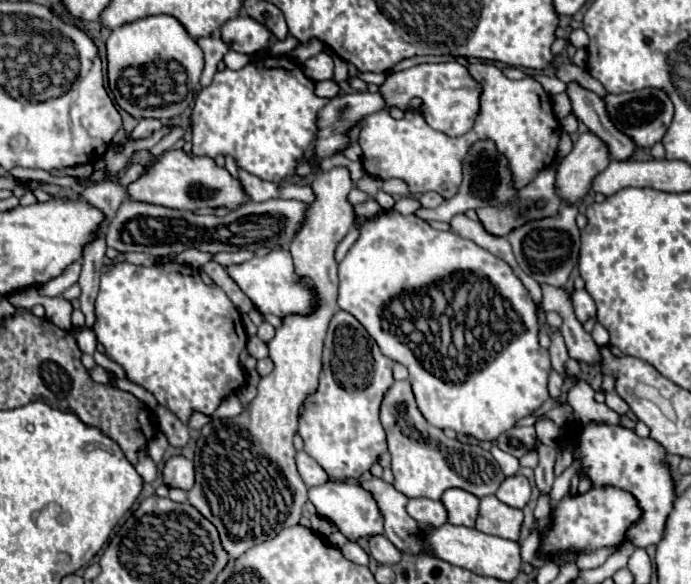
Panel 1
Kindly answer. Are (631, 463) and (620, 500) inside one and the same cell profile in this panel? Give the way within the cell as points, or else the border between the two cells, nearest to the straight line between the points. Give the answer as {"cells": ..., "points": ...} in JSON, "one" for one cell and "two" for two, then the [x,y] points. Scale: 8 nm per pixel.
{"cells":"two","points":[[593,486],[623,489],[636,497],[637,504],[640,504],[641,507],[642,517],[628,529],[627,540]]}

